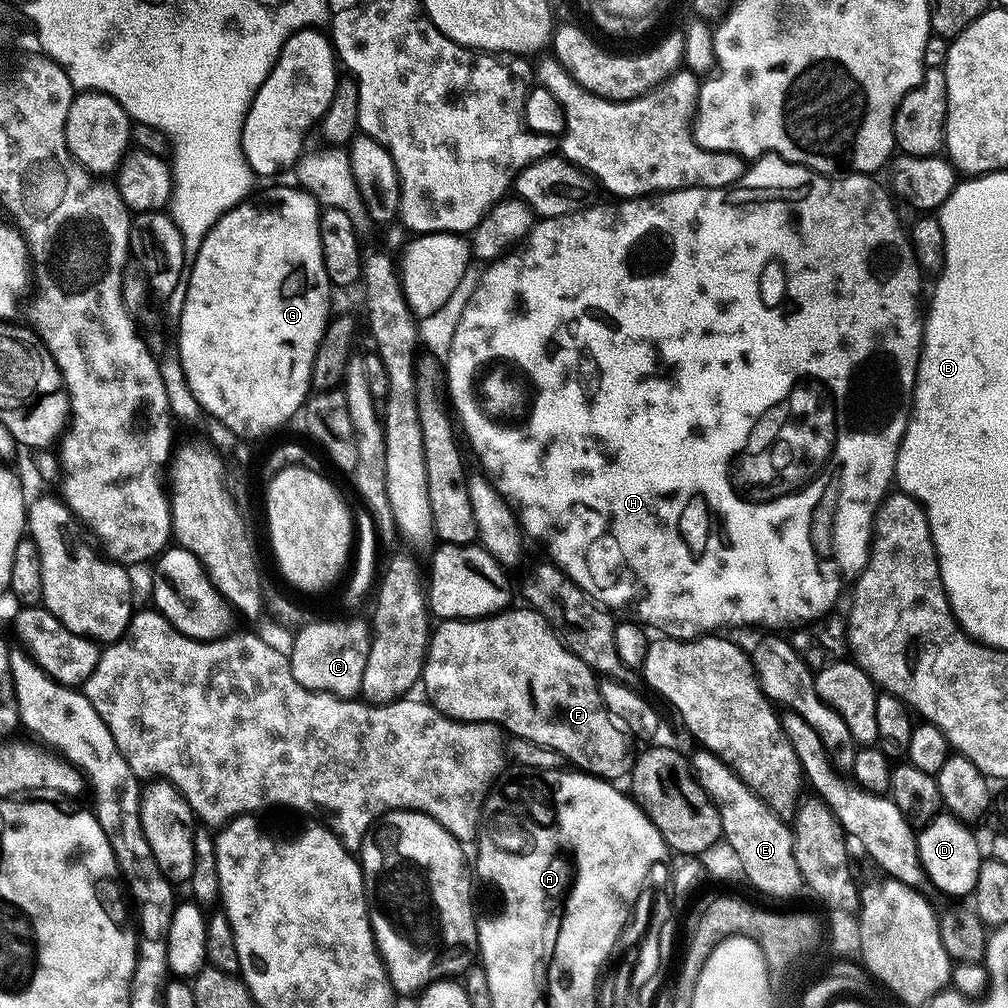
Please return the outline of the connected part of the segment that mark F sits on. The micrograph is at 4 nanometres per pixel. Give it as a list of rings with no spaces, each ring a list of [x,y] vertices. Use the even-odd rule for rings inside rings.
[[[513,607],[511,610],[498,612],[494,616],[479,620],[446,620],[437,623],[437,628],[435,625],[434,631],[430,636],[428,655],[425,659],[422,673],[422,685],[424,684],[424,688],[428,691],[429,696],[427,696],[427,699],[430,701],[432,707],[438,709],[443,716],[451,716],[453,720],[459,720],[461,722],[494,724],[504,730],[509,728],[514,735],[521,736],[521,741],[528,744],[541,744],[547,748],[558,750],[558,754],[562,754],[565,761],[577,769],[598,776],[601,780],[620,782],[623,776],[625,779],[631,773],[634,751],[632,752],[631,746],[628,745],[629,737],[626,735],[625,729],[617,721],[613,720],[607,706],[604,704],[604,699],[600,697],[597,673],[593,672],[591,668],[588,668],[586,662],[582,662],[580,656],[574,655],[569,648],[565,648],[564,641],[558,635],[557,629],[555,632],[548,625],[549,621],[545,617],[541,616],[539,612],[533,610],[531,607],[523,607]]]

